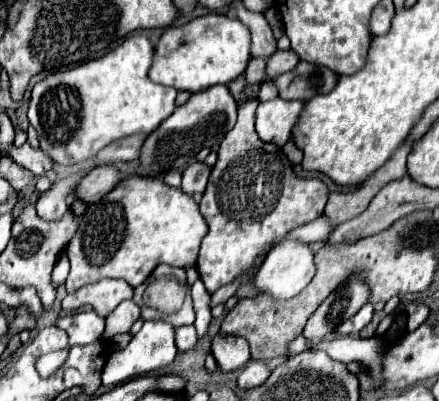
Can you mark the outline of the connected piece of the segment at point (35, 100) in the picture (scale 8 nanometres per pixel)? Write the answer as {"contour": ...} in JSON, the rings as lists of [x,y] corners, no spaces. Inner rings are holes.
{"contour":[[[133,34],[107,56],[71,70],[49,74],[33,86],[29,122],[41,136],[41,148],[53,162],[77,164],[95,156],[101,148],[119,138],[133,134],[147,136],[175,112],[177,90],[159,86],[147,76],[153,52],[147,36]]]}

